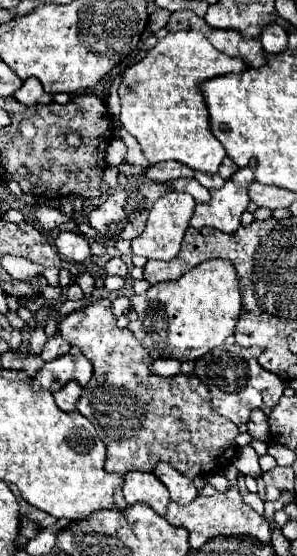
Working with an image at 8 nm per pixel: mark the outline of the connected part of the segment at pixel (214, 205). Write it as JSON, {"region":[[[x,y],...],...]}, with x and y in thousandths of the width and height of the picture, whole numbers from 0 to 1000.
{"region":[[[859,288],[838,291],[838,299],[805,302],[751,338],[710,342],[710,360],[690,367],[663,367],[657,381],[636,396],[643,410],[731,410],[744,417],[791,417],[811,406],[811,385],[838,371],[832,356],[832,335],[859,324]]]}

